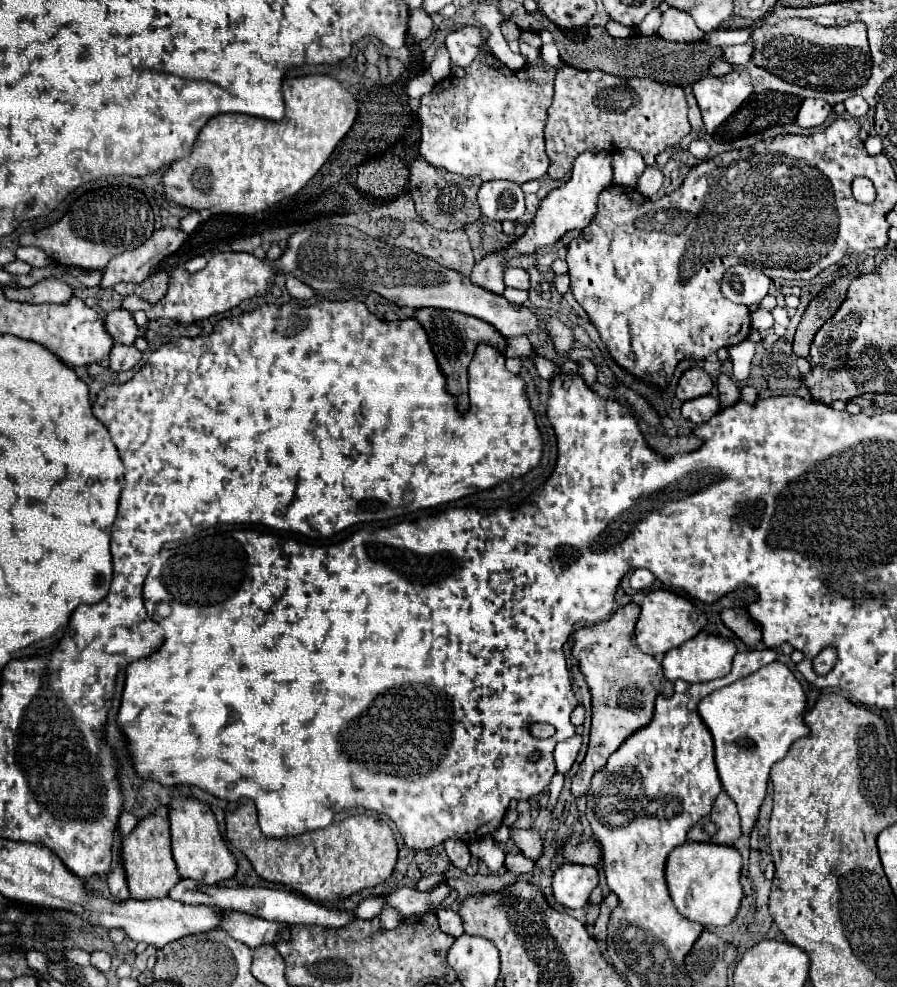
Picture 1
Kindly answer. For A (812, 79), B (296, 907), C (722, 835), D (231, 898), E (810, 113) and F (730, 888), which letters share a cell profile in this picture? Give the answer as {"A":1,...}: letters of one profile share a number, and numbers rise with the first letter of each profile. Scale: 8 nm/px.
{"A":1,"B":2,"C":3,"D":2,"E":4,"F":5}

